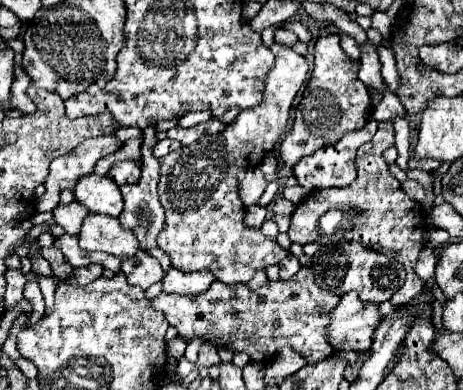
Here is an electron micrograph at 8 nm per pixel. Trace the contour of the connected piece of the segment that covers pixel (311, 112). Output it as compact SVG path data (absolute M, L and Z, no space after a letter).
M338 34L318 38L310 82L296 106L294 124L280 144L280 158L284 160L284 164L294 166L300 158L316 152L318 148L336 144L346 132L360 130L368 122L372 106L364 82L358 80L358 68L360 64L352 62L340 48Z

